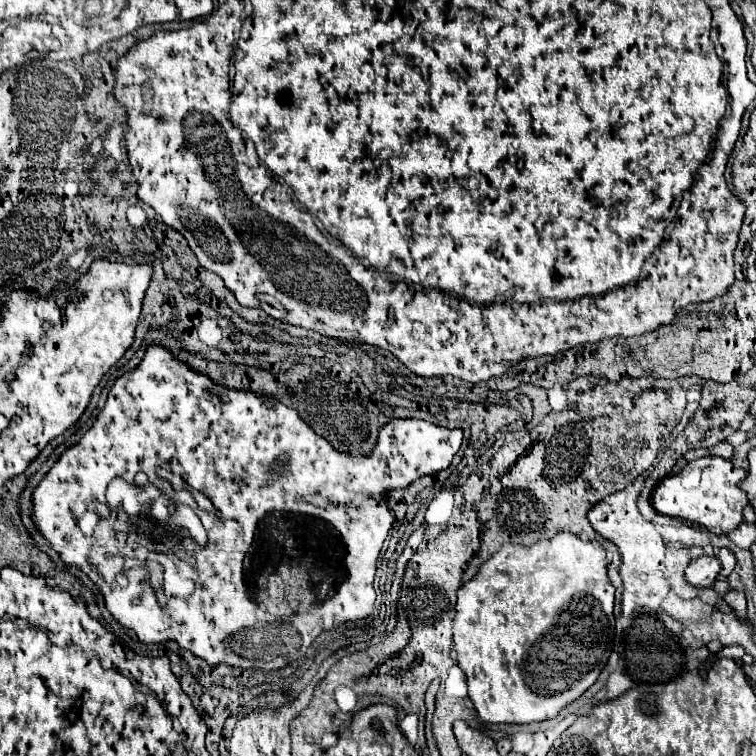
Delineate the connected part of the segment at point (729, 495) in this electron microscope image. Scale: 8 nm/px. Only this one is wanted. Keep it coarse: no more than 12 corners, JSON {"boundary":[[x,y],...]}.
{"boundary":[[719,456],[689,462],[653,492],[661,514],[735,528],[747,476]]}

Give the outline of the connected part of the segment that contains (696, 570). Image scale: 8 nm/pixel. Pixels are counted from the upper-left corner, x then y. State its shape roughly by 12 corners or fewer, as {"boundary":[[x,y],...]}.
{"boundary":[[699,556],[685,568],[695,588],[711,588],[721,564],[715,556]]}

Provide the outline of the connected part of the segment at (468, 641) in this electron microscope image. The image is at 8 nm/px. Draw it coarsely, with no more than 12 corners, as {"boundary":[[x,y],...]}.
{"boundary":[[505,544],[457,590],[487,724],[553,720],[605,668],[605,548]]}

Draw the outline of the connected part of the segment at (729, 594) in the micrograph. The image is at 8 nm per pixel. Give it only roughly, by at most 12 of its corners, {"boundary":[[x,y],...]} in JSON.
{"boundary":[[727,590],[723,600],[737,610],[739,618],[745,614],[745,594]]}

